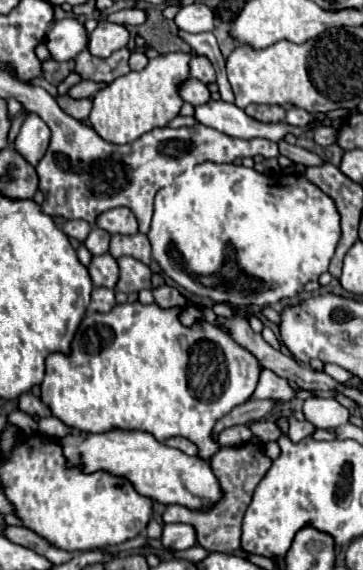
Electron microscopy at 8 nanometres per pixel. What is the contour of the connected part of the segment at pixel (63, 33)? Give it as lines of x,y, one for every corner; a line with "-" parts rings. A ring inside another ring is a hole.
77,19
55,21
53,29
45,37
45,45
55,61
75,59
83,49
87,49
87,35
83,23

